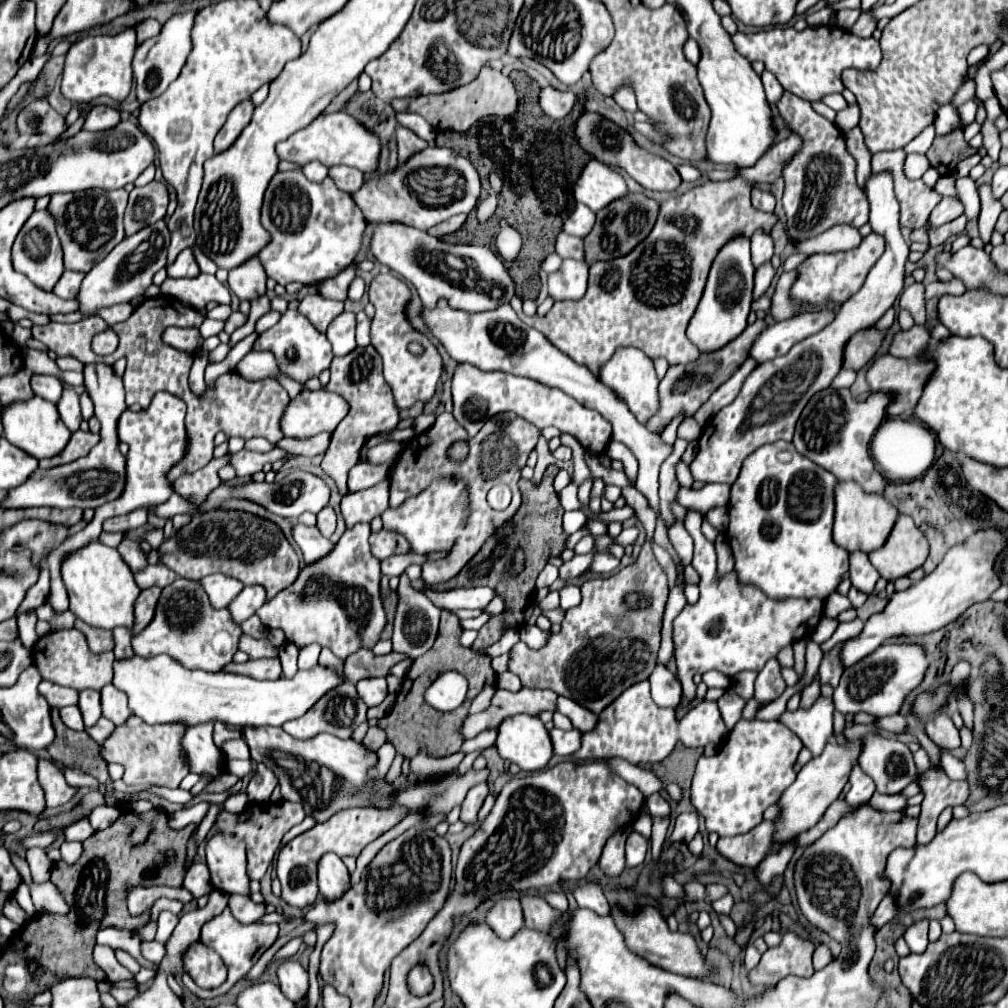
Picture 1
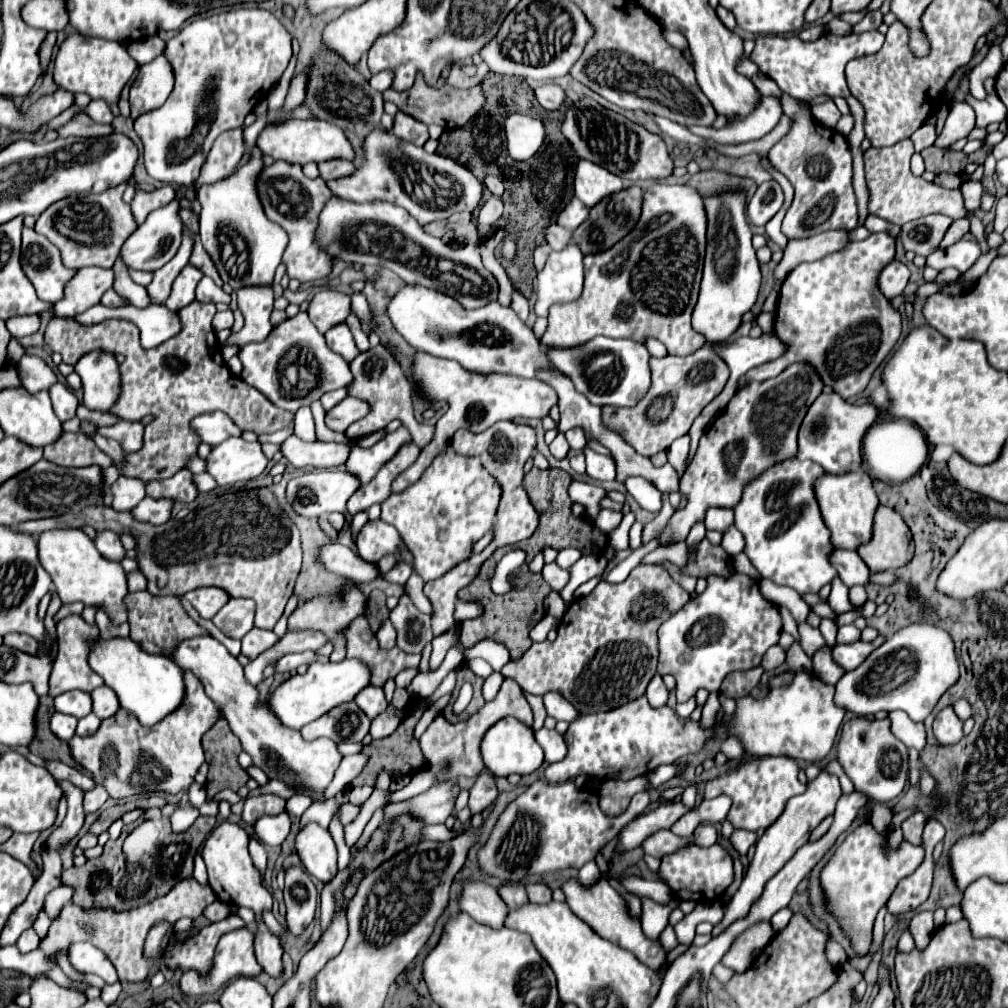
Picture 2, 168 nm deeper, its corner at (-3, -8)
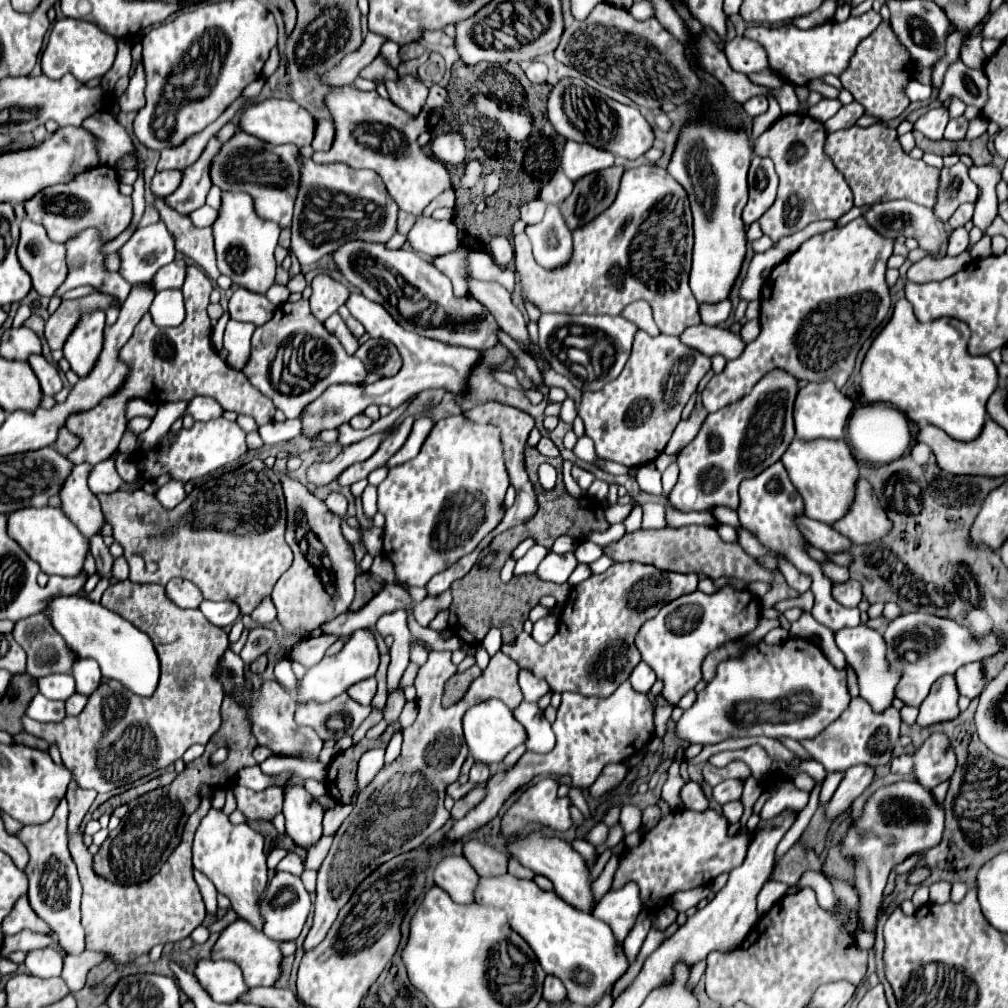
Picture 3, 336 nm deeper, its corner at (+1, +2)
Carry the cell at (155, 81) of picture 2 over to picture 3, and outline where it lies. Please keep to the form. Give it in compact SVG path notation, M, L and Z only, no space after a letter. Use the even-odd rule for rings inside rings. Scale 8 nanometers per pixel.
M142 62L136 66L134 76L130 78L130 86L126 88L126 92L118 98L120 102L120 110L124 112L136 112L140 108L144 108L146 98L144 98L144 88L146 88L146 74L144 74L144 66Z

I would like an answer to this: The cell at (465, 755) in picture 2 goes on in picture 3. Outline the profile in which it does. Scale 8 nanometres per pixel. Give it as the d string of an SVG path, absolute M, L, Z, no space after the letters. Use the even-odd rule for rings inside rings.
M444 650L444 652L430 652L426 664L420 668L420 672L416 676L416 682L414 682L414 686L418 690L418 696L416 696L418 718L416 718L416 722L410 728L404 728L404 732L402 732L404 734L404 744L402 744L400 758L392 766L384 766L380 770L380 774L370 782L370 786L364 792L360 792L358 802L356 802L352 814L338 828L338 832L334 836L334 842L332 842L332 848L330 848L326 860L322 862L322 866L318 870L316 900L314 900L314 926L310 928L310 932L308 932L306 940L304 940L304 952L316 948L326 938L326 934L332 928L340 908L350 900L352 892L358 888L358 884L370 872L374 872L380 864L388 862L390 858L394 858L394 856L398 856L402 852L418 848L436 830L440 830L446 824L446 820L450 818L450 812L444 808L446 784L452 782L452 780L458 780L460 768L462 768L464 760L468 758L468 748L466 748L464 732L462 732L462 718L464 718L466 710L476 706L476 704L480 704L480 702L486 702L490 698L498 698L510 710L516 710L520 706L520 702L524 700L522 698L522 690L518 686L518 672L520 672L518 664L512 662L512 658L508 658L502 652L498 652L496 656L490 658L488 668L470 684L466 696L458 704L444 708L440 700L442 700L444 684L450 678L450 670L456 670L456 666L450 662L450 652L448 650Z

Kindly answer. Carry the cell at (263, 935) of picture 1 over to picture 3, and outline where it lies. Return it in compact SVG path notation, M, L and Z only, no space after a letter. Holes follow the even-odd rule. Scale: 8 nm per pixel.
M234 920L228 928L222 930L220 938L212 946L212 960L232 960L236 962L242 972L244 980L248 980L248 986L274 986L274 982L280 976L280 948L276 940L270 940L262 932L256 932L246 920Z

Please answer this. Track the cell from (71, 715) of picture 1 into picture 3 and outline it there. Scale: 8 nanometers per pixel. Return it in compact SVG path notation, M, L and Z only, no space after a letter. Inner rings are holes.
M38 694L32 698L26 716L34 718L38 722L60 722L66 718L64 702L58 702L58 700L54 702L54 700L48 700L42 694Z

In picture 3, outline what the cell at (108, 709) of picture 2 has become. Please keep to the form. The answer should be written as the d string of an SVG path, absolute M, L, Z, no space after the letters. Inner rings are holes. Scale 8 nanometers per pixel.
M76 660L72 666L72 676L76 680L76 692L84 696L92 696L96 688L102 684L102 672L94 660Z

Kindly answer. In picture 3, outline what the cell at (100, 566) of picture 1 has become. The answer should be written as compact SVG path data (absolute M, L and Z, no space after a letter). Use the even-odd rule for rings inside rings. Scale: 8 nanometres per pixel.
M24 508L8 514L8 534L28 552L28 556L40 564L48 576L80 576L84 560L90 552L90 540L80 534L76 524L60 508Z

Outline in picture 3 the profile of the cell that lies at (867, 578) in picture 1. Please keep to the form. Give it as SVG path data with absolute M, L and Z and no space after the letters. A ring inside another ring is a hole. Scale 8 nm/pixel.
M808 516L798 518L798 528L814 548L818 548L822 552L828 552L828 554L848 552L850 546L852 546L852 542L844 540L844 536L840 536L840 532L836 532L832 526L810 520Z

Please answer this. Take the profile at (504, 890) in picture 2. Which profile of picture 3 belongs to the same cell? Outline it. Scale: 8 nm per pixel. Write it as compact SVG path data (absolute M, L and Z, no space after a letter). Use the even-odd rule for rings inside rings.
M468 840L464 844L464 856L480 876L490 878L490 876L502 876L508 872L506 854L492 846L480 844L478 840Z

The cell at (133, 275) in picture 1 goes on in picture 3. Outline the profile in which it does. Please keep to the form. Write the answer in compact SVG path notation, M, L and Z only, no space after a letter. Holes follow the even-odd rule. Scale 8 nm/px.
M216 136L210 138L202 156L182 172L180 186L164 198L164 204L174 208L182 216L188 216L190 212L194 212L196 208L200 208L204 204L206 194L212 186L212 180L210 180L212 158L220 152L220 146L222 146L222 142Z

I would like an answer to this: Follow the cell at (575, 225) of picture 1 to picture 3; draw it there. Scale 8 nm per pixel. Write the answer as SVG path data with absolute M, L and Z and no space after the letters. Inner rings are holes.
M560 170L560 172L556 172L556 176L540 190L540 196L542 196L542 200L544 200L546 204L558 206L558 204L562 204L562 202L572 194L572 190L574 190L574 182L570 182L570 180L564 176L564 172Z

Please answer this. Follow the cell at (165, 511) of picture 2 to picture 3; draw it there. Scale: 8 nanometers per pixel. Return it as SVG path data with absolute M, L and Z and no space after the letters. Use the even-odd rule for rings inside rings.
M170 480L156 492L156 500L168 510L178 506L178 502L182 502L184 498L186 498L186 490L184 490L184 482L180 480Z

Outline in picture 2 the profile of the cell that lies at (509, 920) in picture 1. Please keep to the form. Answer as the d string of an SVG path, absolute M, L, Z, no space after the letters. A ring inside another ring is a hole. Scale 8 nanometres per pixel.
M468 880L462 888L458 904L460 904L462 912L470 914L480 924L486 924L486 926L492 926L492 928L504 926L508 906L498 896L496 888L488 886L486 882Z

